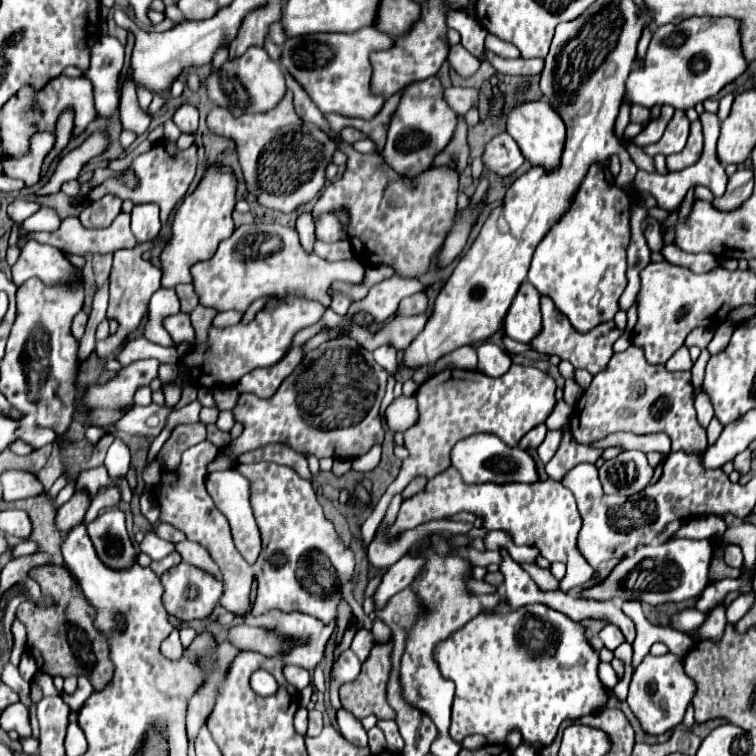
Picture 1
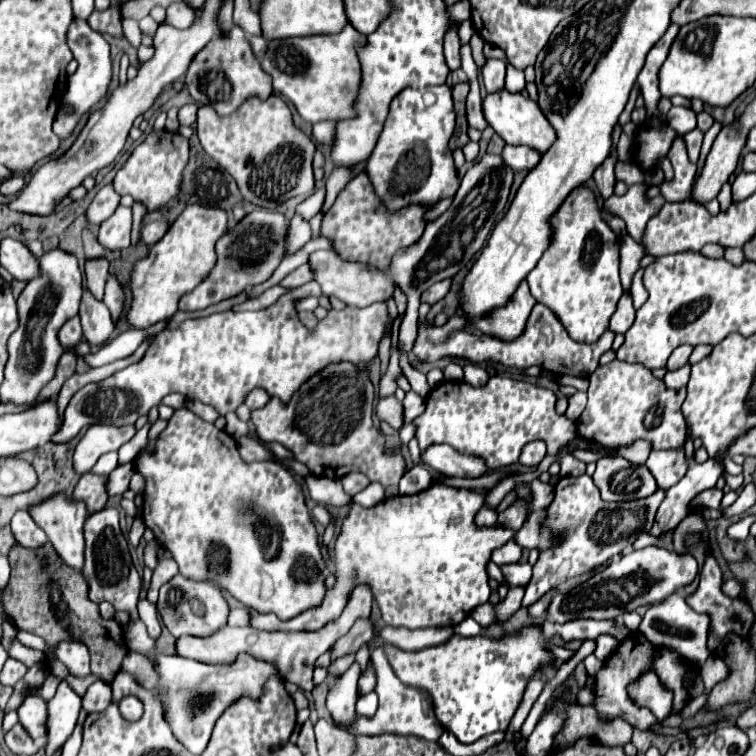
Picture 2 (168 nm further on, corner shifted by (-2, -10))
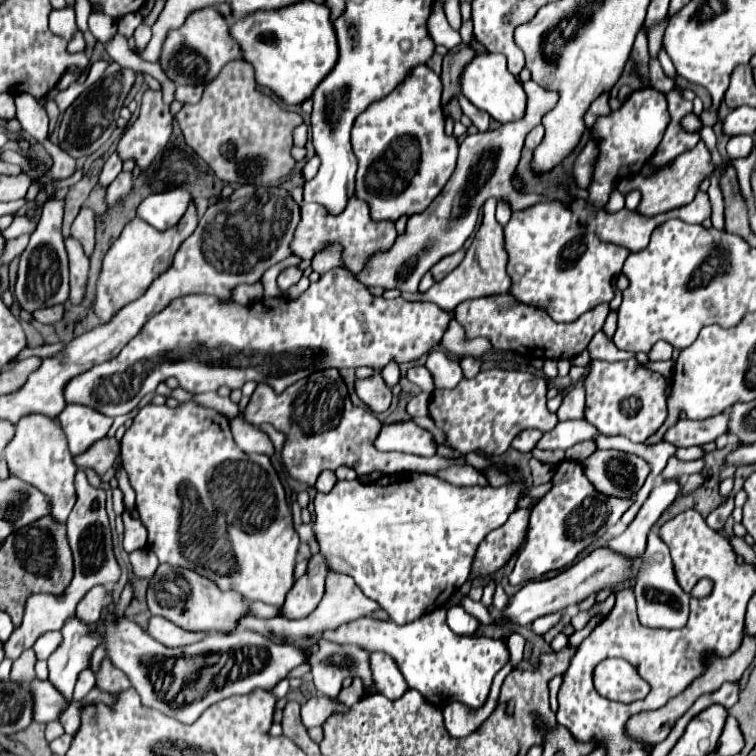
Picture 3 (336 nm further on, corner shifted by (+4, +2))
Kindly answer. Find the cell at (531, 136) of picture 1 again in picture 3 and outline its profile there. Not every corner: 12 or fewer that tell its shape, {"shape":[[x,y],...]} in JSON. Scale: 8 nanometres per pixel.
{"shape":[[477,54],[461,72],[461,94],[497,122],[525,112],[521,82],[505,56]]}

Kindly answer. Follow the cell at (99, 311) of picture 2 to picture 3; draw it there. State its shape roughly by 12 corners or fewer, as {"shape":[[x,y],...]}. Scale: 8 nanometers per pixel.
{"shape":[[65,238],[71,302],[79,304],[89,258],[75,238]]}

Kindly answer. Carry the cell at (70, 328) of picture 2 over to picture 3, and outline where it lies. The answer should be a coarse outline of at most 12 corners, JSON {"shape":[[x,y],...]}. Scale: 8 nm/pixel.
{"shape":[[63,306],[41,308],[33,318],[41,324],[55,324],[63,318]]}

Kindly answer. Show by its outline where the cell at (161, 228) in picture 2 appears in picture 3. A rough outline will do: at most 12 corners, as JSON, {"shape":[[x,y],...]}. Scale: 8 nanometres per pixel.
{"shape":[[157,192],[139,204],[137,216],[153,228],[177,224],[191,192]]}

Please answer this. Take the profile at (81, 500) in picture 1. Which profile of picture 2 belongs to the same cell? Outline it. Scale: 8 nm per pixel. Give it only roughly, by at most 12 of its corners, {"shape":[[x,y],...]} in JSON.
{"shape":[[87,472],[73,500],[85,502],[89,516],[107,502],[107,476]]}

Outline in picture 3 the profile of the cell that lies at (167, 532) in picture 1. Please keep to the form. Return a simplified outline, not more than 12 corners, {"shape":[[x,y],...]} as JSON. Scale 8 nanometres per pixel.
{"shape":[[143,548],[129,554],[133,574],[151,578],[157,556]]}

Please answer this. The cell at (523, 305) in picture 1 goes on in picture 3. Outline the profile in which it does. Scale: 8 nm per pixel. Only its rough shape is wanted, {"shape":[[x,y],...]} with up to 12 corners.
{"shape":[[495,198],[465,260],[409,302],[443,310],[489,294],[505,294],[509,276]]}

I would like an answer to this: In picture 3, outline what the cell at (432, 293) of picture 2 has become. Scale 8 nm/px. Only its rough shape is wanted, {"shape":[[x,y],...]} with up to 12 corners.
{"shape":[[465,250],[441,258],[433,268],[435,280],[445,278],[463,260]]}

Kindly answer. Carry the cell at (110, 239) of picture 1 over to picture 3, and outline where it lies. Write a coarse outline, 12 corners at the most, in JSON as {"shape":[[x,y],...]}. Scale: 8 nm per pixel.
{"shape":[[121,172],[107,188],[107,204],[115,206],[131,192],[131,172]]}

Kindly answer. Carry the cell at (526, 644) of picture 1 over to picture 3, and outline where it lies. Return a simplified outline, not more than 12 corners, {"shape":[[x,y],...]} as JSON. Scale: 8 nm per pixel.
{"shape":[[443,608],[405,626],[371,616],[325,630],[395,658],[437,708],[483,706],[509,660],[499,640],[453,634]]}

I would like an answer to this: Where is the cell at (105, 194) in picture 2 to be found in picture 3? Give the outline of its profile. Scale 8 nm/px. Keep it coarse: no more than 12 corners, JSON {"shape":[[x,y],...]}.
{"shape":[[117,152],[109,156],[101,170],[99,182],[103,186],[121,172],[121,158]]}

